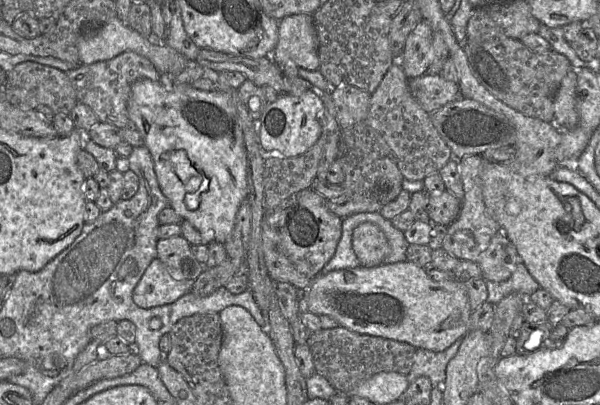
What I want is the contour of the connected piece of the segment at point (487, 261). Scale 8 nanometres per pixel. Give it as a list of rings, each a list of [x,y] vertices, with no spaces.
[[[498,231],[489,246],[479,255],[477,262],[485,280],[502,282],[509,279],[516,268],[518,252],[514,244]]]

